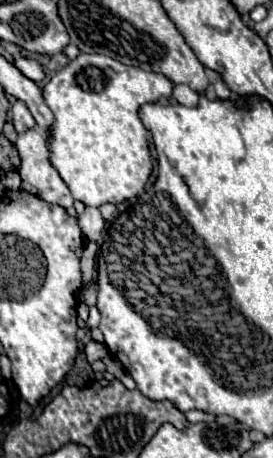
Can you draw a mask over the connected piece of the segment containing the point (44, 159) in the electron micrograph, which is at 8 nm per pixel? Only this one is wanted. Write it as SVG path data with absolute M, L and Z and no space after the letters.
M28 129L26 133L18 135L16 149L22 159L22 165L18 169L22 181L36 187L44 201L60 205L64 209L72 207L72 193L50 163L50 151L44 135L38 129Z

